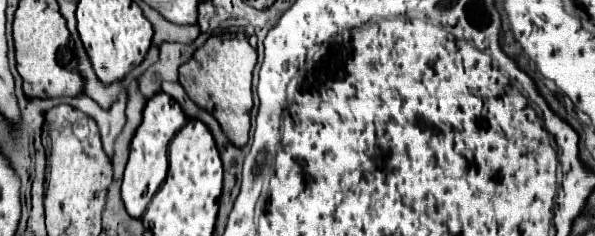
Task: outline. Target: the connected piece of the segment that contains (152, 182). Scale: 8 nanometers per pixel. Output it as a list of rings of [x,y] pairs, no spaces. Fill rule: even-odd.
[[[158,92],[146,102],[144,120],[132,140],[130,158],[128,158],[124,182],[122,182],[122,200],[130,216],[140,218],[146,206],[150,204],[150,198],[162,186],[168,172],[168,144],[184,124],[186,124],[186,114],[182,114],[182,108],[178,106],[178,102],[174,102],[174,98],[170,98],[168,94]]]

